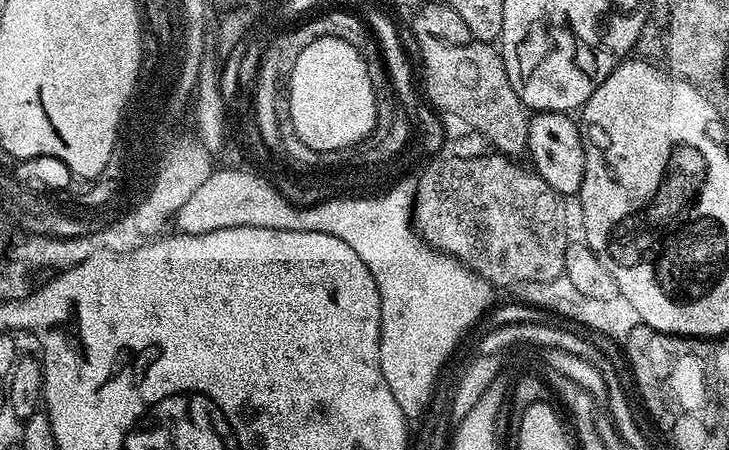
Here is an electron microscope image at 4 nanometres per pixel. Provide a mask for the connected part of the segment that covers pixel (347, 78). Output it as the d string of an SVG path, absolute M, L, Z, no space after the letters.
M327 35L303 45L288 80L294 130L316 154L355 148L371 137L376 125L374 91L362 54L353 41Z

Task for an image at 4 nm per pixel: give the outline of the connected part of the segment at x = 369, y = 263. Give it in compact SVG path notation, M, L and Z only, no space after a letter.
M217 167L190 194L182 210L176 212L175 231L186 236L206 236L209 232L226 230L227 228L265 228L266 230L290 230L291 232L317 232L336 236L362 262L366 262L366 270L374 278L380 295L380 365L382 378L386 378L386 386L390 386L390 394L394 394L394 402L402 406L405 416L423 417L426 409L433 403L432 372L438 371L448 364L448 355L456 348L456 343L468 332L468 327L493 307L493 285L483 280L477 272L472 272L460 260L447 256L437 248L432 248L423 240L414 227L412 209L416 196L412 192L412 178L397 188L384 200L370 200L363 203L345 203L341 198L323 200L319 204L300 207L292 203L279 191L267 175L256 170L243 172L243 167L234 170Z

